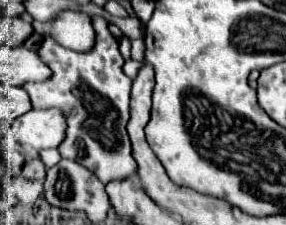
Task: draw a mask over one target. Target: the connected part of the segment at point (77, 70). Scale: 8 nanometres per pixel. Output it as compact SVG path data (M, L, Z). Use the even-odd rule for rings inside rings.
M90 16L96 32L94 46L88 52L74 52L62 48L52 36L42 40L38 56L52 70L50 80L22 84L32 100L32 108L58 108L66 116L66 138L58 146L58 152L66 160L74 160L84 168L90 168L102 184L110 180L130 178L138 164L132 156L132 144L126 132L130 120L130 86L132 80L122 72L124 58L118 50L118 42L108 30L108 20L102 16Z

